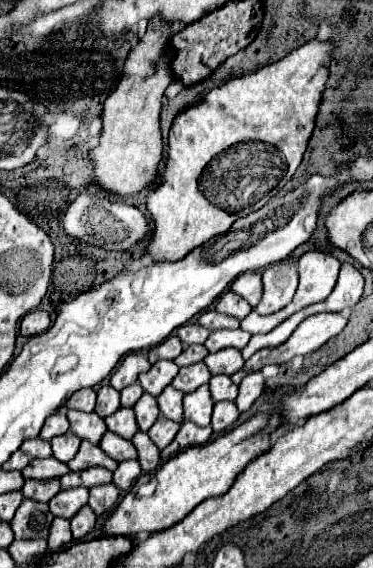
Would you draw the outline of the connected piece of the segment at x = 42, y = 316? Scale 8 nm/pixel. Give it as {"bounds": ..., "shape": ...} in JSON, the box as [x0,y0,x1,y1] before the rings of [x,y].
{"bounds":[20,310,50,336],"shape":[[[32,310],[28,312],[22,322],[20,322],[20,332],[24,336],[36,336],[40,332],[44,332],[50,326],[50,316],[44,310]]]}

